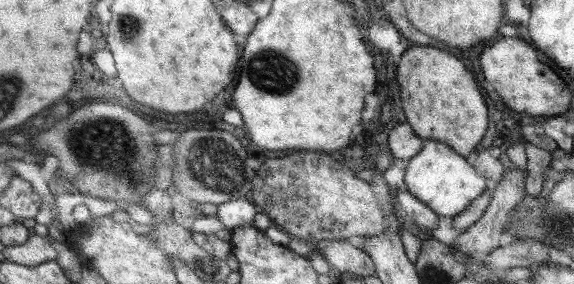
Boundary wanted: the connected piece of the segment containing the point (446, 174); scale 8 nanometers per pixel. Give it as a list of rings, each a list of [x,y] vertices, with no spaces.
[[[426,140],[422,150],[410,158],[405,170],[405,184],[410,194],[420,198],[438,216],[453,218],[464,212],[473,201],[489,188],[489,181],[474,170],[461,154],[442,142]]]

